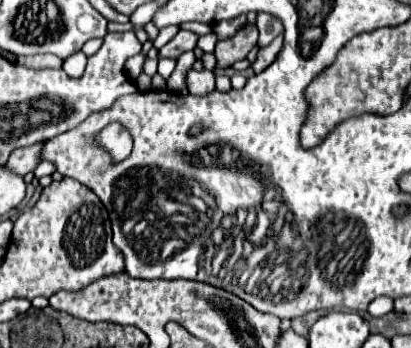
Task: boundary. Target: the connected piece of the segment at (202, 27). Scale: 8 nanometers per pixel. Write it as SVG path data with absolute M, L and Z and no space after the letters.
M187 22L182 24L182 29L188 31L194 31L196 35L206 35L206 33L214 33L214 29L212 29L212 25L208 25L200 22Z

